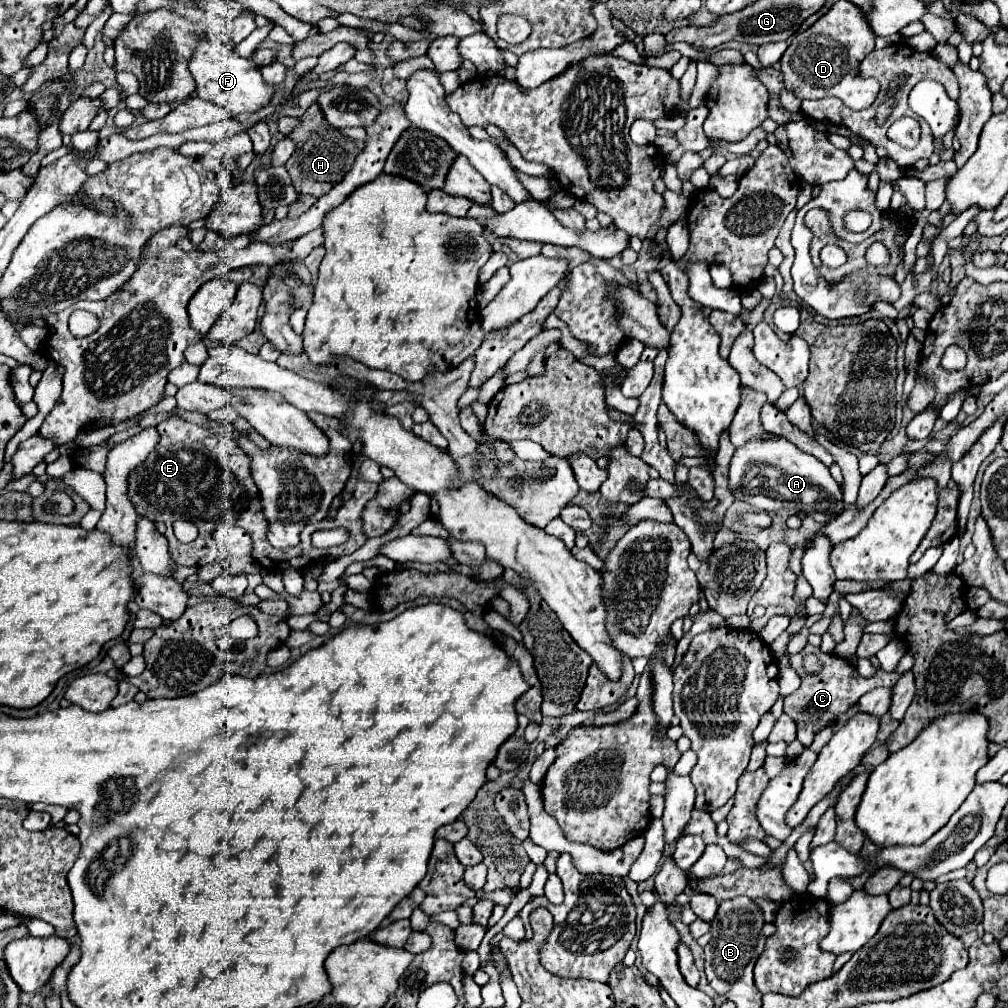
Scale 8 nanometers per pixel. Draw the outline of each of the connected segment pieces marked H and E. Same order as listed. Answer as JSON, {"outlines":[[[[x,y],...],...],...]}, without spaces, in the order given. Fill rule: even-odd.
{"outlines":[[[[313,103],[305,111],[305,115],[299,117],[299,125],[289,133],[289,139],[293,139],[297,149],[295,149],[293,157],[287,161],[285,169],[289,171],[297,193],[309,193],[313,197],[321,197],[333,185],[337,185],[337,181],[341,181],[345,177],[345,173],[353,167],[355,157],[363,151],[361,141],[345,137],[343,133],[339,133],[339,129],[335,129],[325,119],[319,103]]],[[[167,419],[157,425],[157,431],[161,435],[161,441],[153,449],[153,453],[145,459],[145,463],[141,463],[131,473],[129,495],[131,495],[139,515],[147,515],[149,519],[163,521],[167,525],[165,537],[169,541],[169,551],[175,557],[175,563],[185,565],[185,567],[201,567],[205,563],[213,563],[217,559],[217,545],[213,539],[213,529],[219,523],[233,523],[233,525],[247,529],[253,537],[253,545],[255,545],[253,557],[257,557],[257,561],[265,569],[279,571],[279,573],[285,569],[305,569],[305,567],[309,567],[309,561],[317,561],[317,557],[325,557],[325,551],[311,547],[311,533],[317,529],[323,529],[325,525],[345,525],[351,531],[349,541],[343,543],[341,547],[337,547],[337,551],[333,551],[333,557],[351,555],[361,545],[365,545],[365,541],[369,539],[367,535],[363,535],[361,515],[363,515],[367,503],[377,495],[379,487],[375,483],[359,481],[351,499],[343,507],[337,509],[335,519],[323,519],[315,525],[305,527],[301,533],[301,543],[297,547],[275,549],[267,541],[269,523],[263,513],[259,489],[251,477],[251,459],[245,453],[241,453],[241,455],[237,455],[233,471],[225,469],[219,463],[217,455],[203,445],[203,433],[209,433],[209,431],[199,425],[193,425],[189,421],[183,421],[183,419]],[[177,519],[185,519],[185,521],[191,521],[197,525],[199,537],[193,543],[183,545],[175,539],[171,523]]]]}

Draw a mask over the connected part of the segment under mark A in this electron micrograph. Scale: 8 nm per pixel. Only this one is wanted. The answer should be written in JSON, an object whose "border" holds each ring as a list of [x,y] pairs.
{"border":[[[783,437],[749,441],[747,445],[735,449],[729,467],[729,487],[737,499],[747,501],[761,511],[797,509],[819,523],[833,521],[845,507],[841,485],[831,477],[829,469]]]}

